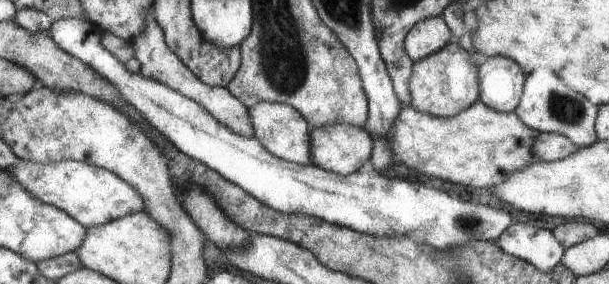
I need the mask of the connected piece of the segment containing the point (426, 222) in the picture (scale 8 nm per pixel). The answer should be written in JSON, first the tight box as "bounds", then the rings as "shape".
{"bounds":[48,17,512,247],"shape":[[[80,17],[53,20],[48,31],[57,44],[70,55],[87,63],[108,79],[122,99],[140,114],[158,135],[166,137],[178,151],[210,167],[224,179],[259,199],[260,203],[288,215],[309,215],[372,235],[408,235],[434,247],[464,245],[470,241],[496,240],[512,226],[512,215],[485,204],[462,201],[444,191],[410,183],[404,179],[386,179],[376,172],[356,171],[340,175],[316,165],[300,165],[280,159],[268,151],[255,136],[244,137],[230,131],[210,111],[194,99],[188,99],[156,79],[132,73],[115,55],[104,49],[97,25]]]}

